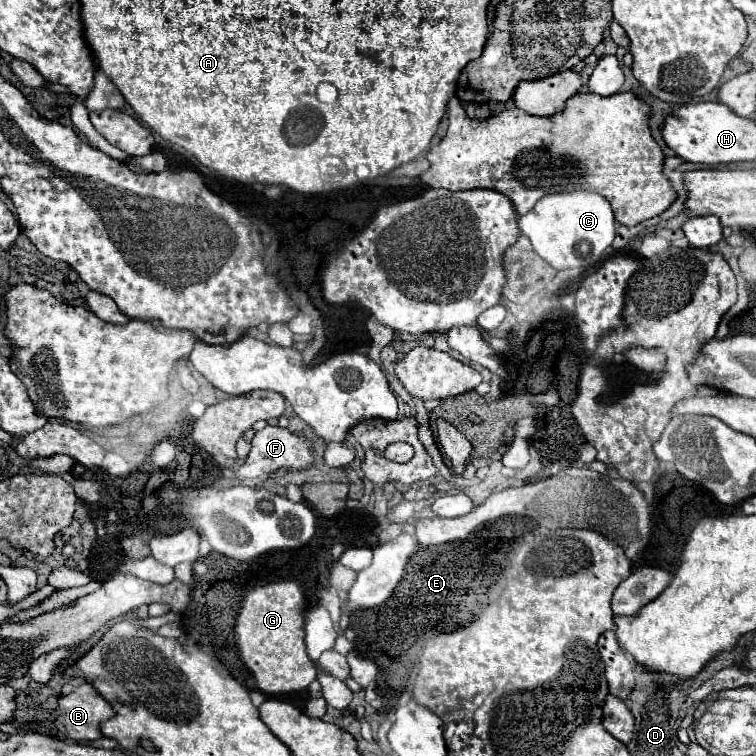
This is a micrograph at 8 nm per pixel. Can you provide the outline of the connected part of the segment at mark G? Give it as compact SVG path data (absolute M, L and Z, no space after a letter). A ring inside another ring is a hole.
M292 580L270 582L254 588L242 602L236 618L236 636L242 662L254 674L256 688L264 694L284 694L306 690L316 678L316 664L308 658L304 646L304 594Z

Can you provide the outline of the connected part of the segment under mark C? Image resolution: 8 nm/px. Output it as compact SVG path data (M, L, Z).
M594 192L548 194L540 198L530 212L520 216L520 230L530 238L534 250L556 270L592 266L604 256L616 236L612 208L606 198Z

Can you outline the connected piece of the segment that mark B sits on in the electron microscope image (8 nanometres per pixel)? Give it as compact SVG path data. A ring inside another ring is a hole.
M82 682L78 688L74 688L74 692L60 696L54 712L58 734L74 742L102 738L100 722L114 716L108 702L88 682Z

